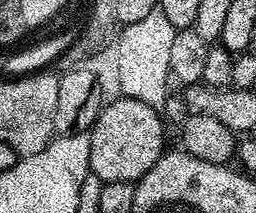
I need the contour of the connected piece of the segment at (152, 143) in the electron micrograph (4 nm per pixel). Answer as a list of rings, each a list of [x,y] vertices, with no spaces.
[[[118,95],[118,100],[113,100],[102,107],[97,121],[94,122],[89,132],[91,142],[91,158],[89,170],[94,176],[98,176],[104,183],[127,182],[133,184],[159,162],[159,158],[165,155],[166,121],[158,109],[137,101],[135,98]]]

